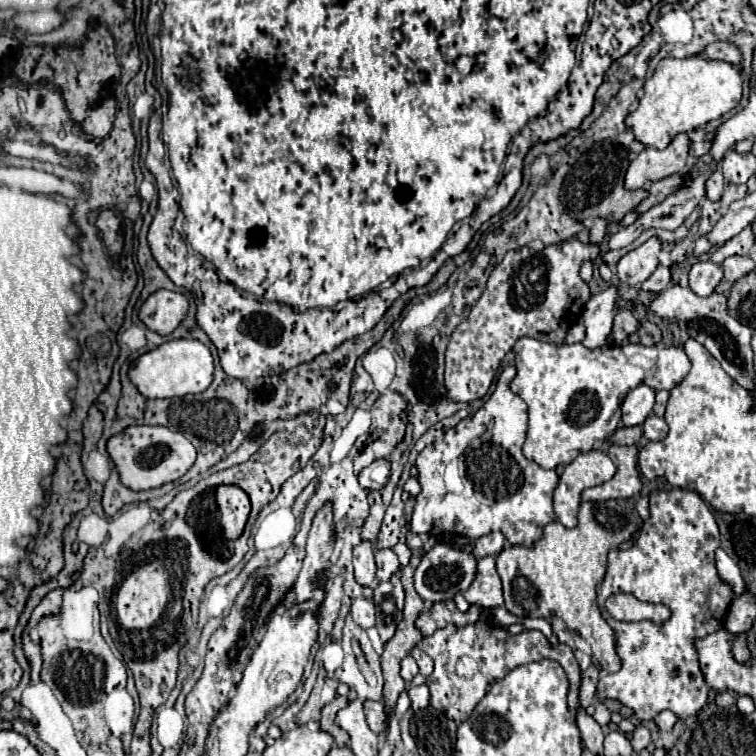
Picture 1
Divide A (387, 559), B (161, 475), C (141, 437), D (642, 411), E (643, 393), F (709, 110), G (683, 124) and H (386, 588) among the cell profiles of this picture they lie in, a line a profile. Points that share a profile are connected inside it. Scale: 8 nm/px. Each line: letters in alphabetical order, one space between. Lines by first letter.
A
B C
D E
F G
H

